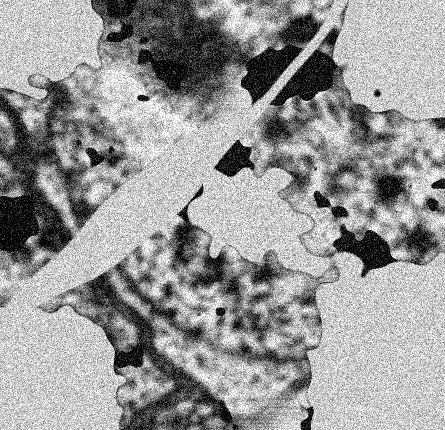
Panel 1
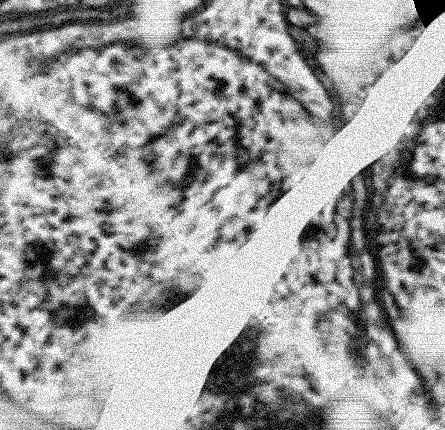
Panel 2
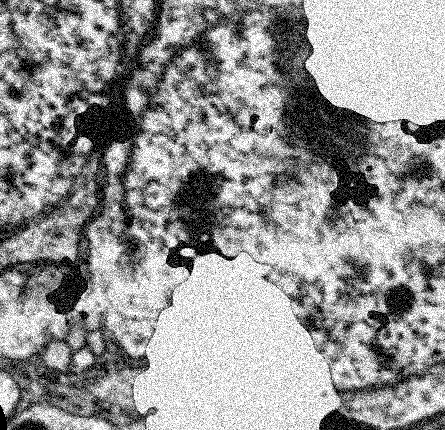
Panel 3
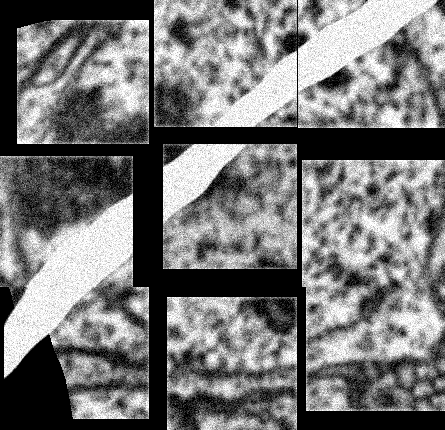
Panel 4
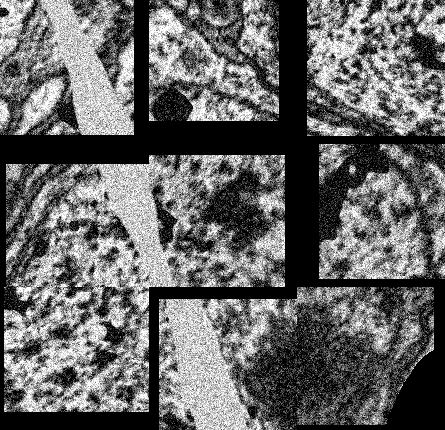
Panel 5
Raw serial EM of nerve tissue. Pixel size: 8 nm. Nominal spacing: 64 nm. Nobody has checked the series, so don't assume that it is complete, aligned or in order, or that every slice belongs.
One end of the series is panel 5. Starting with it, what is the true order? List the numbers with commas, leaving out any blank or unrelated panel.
5, 4, 3, 1, 2

